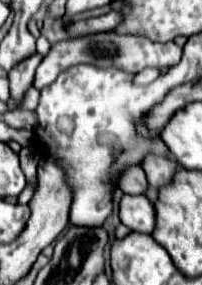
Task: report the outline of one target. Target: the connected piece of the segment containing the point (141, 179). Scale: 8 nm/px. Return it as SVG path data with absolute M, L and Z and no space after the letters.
M131 164L127 166L121 174L119 174L119 180L117 180L117 188L123 192L123 194L143 194L145 188L147 188L147 178L145 178L145 172L141 170L139 164Z

